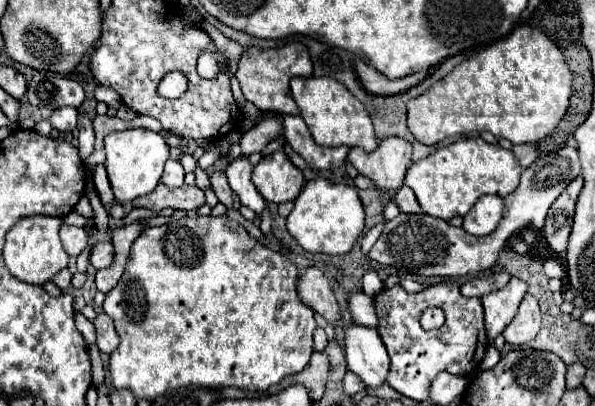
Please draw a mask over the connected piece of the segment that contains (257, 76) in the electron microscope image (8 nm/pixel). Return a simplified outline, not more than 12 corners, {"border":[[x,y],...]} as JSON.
{"border":[[301,43],[249,47],[237,67],[257,109],[299,115],[289,89],[311,77]]}

